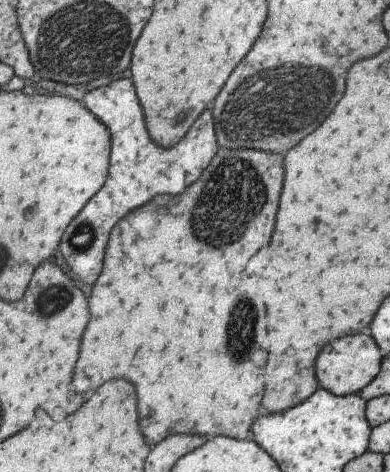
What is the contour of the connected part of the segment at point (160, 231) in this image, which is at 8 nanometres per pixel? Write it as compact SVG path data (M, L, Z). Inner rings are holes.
M235 148L235 150L221 150L209 164L207 170L201 174L197 184L185 192L185 196L157 195L145 208L137 208L133 216L127 216L117 224L117 232L113 232L113 240L109 240L109 252L105 258L105 272L101 280L97 280L93 294L91 294L91 308L93 320L89 322L89 332L85 332L85 344L81 348L81 360L77 364L77 372L73 376L73 384L77 392L93 392L101 388L105 382L113 378L125 378L135 384L139 396L139 412L141 412L141 426L145 436L159 444L167 436L173 434L199 434L199 436L235 436L247 438L255 418L263 412L262 404L265 392L265 366L267 366L267 346L271 344L269 338L269 300L265 300L265 286L255 280L253 274L253 260L269 246L277 228L277 198L281 196L285 166L283 158L273 152L261 152L253 148Z

